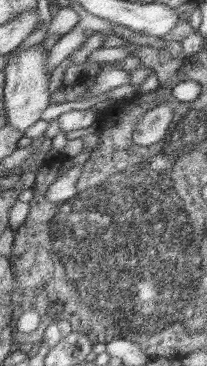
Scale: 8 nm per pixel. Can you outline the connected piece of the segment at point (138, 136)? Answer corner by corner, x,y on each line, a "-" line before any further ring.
167,109
167,113
161,113
157,119
153,117
153,111
147,111
137,121
132,136
132,141
139,146
148,147
164,139
173,117
173,111

